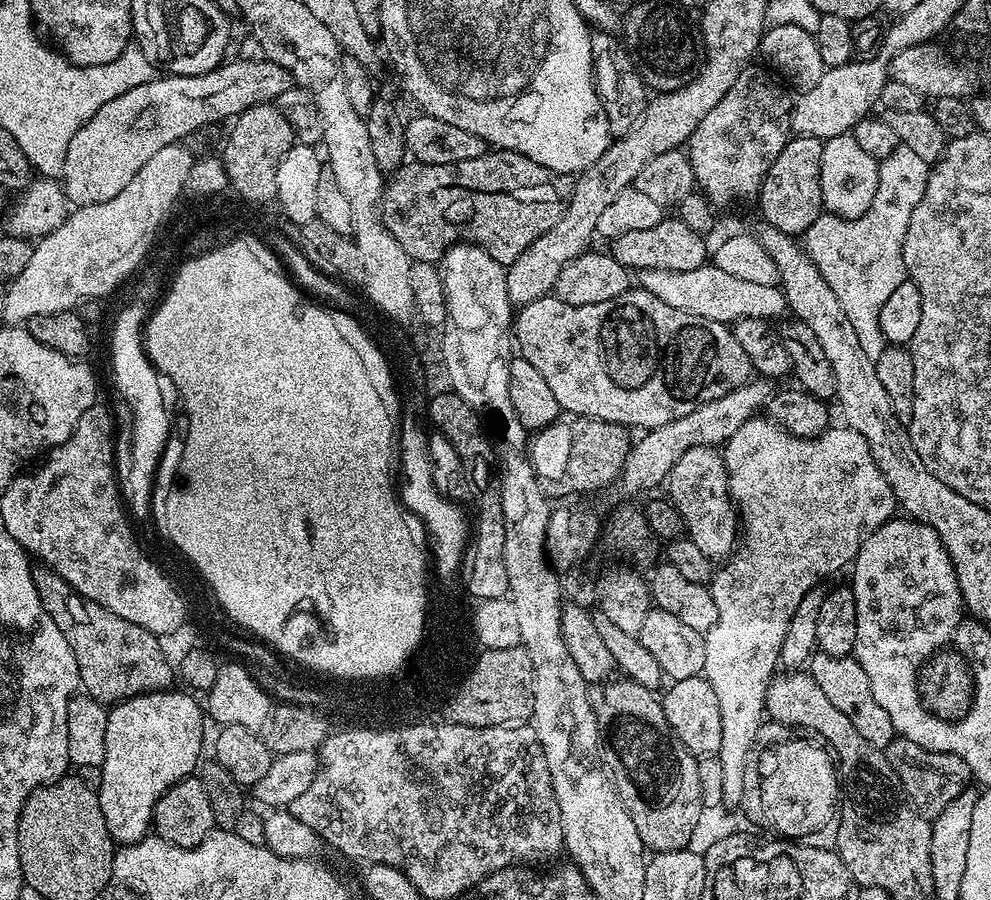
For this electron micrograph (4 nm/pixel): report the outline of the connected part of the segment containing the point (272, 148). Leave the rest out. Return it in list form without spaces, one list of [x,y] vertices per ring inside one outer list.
[[[275,103],[256,104],[249,108],[246,118],[240,118],[231,125],[228,141],[224,144],[222,161],[225,172],[235,180],[235,189],[240,200],[254,205],[257,201],[268,198],[271,202],[276,199],[278,186],[278,162],[289,152],[294,143],[290,122],[279,110]]]

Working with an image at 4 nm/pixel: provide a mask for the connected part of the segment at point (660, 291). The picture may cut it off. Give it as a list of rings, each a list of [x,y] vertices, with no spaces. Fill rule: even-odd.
[[[708,262],[698,270],[646,270],[640,272],[638,278],[639,287],[654,294],[654,298],[662,298],[666,306],[686,310],[686,314],[698,314],[698,318],[710,318],[719,324],[731,326],[742,318],[772,322],[775,316],[783,314],[780,316],[783,317],[786,312],[783,291],[776,284],[762,286],[758,282],[745,282]]]

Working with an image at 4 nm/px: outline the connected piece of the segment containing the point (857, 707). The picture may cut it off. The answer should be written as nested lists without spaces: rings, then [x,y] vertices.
[[[817,651],[810,660],[810,674],[818,686],[826,693],[826,698],[830,698],[833,706],[838,706],[850,722],[854,722],[854,730],[870,742],[870,746],[884,750],[888,743],[895,740],[898,733],[894,722],[890,722],[890,714],[878,706],[874,699],[874,690],[870,690],[870,678],[866,678],[866,670],[856,660],[855,655],[850,656],[827,656],[825,652]]]

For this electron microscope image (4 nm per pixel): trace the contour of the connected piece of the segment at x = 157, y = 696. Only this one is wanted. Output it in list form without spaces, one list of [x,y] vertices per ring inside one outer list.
[[[176,691],[147,692],[141,696],[130,697],[115,705],[108,713],[106,758],[104,767],[98,772],[98,795],[102,806],[102,818],[106,818],[106,830],[110,830],[117,845],[137,844],[149,835],[152,811],[158,798],[162,798],[162,794],[166,794],[166,790],[170,790],[170,786],[174,786],[179,780],[193,775],[202,759],[200,747],[204,744],[205,717],[202,715],[201,705],[200,708],[196,705],[195,695],[187,691]]]

